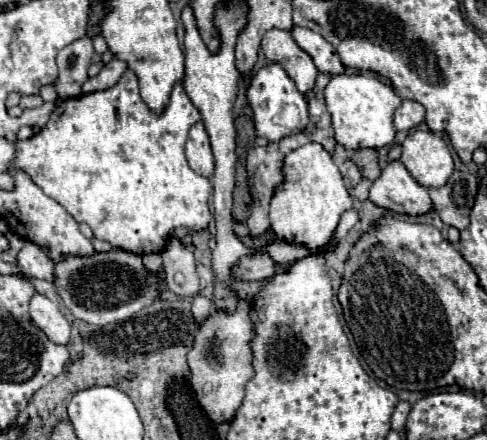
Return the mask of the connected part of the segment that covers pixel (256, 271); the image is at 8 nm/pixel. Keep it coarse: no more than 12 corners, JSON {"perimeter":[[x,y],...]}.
{"perimeter":[[268,252],[244,256],[232,266],[234,280],[264,282],[282,266]]}

